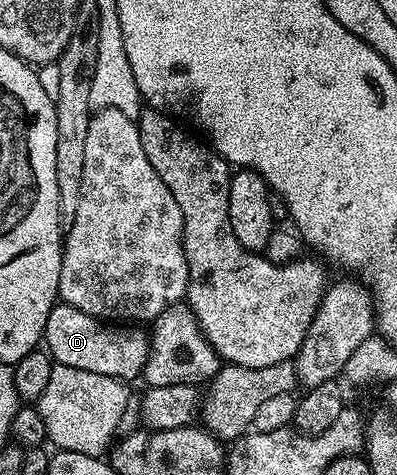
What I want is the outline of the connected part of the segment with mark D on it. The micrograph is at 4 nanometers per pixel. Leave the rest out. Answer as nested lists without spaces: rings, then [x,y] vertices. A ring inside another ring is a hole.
[[[58,303],[48,315],[44,345],[51,358],[59,365],[114,376],[130,383],[133,377],[142,377],[142,369],[146,366],[150,350],[150,338],[145,328],[123,327],[118,323],[100,321],[92,315],[84,315],[84,311],[76,307]]]

